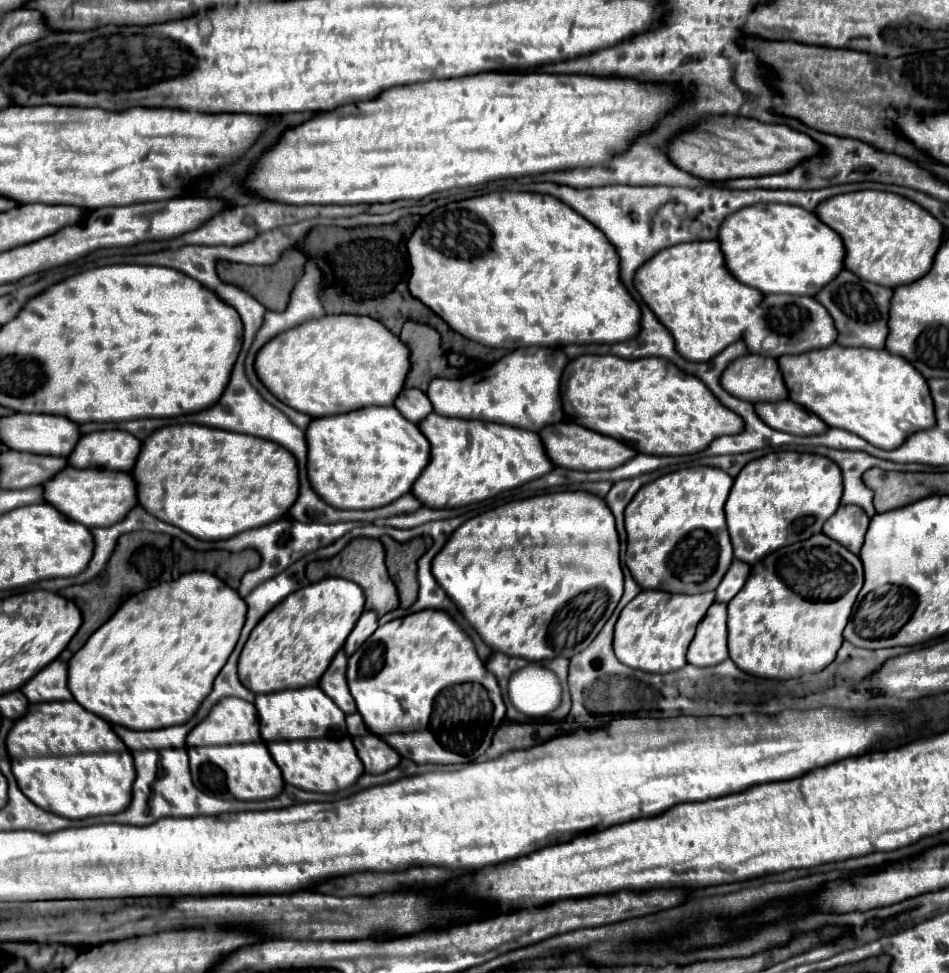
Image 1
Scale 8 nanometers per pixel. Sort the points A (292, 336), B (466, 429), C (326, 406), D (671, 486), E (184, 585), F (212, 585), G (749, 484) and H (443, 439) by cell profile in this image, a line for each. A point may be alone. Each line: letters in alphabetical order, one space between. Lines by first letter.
A C
B H
D
E F
G

